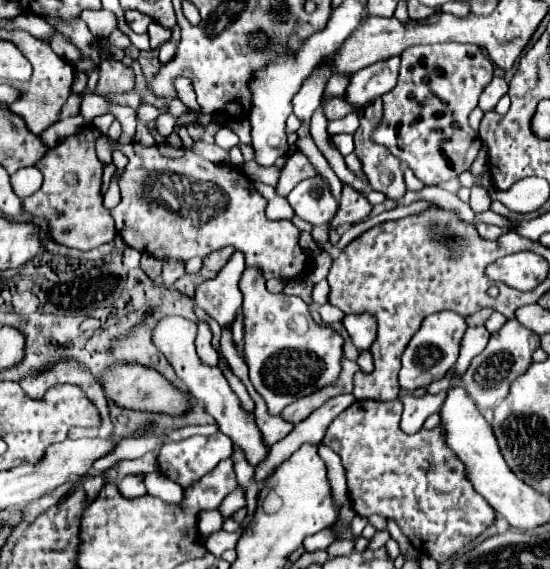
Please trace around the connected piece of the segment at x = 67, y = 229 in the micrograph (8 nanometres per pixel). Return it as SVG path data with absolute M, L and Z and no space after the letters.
M92 124L82 128L82 132L68 136L58 146L50 148L46 156L36 164L44 174L44 184L38 192L24 200L24 210L46 218L52 238L58 244L92 250L100 244L112 242L116 236L114 220L102 204L102 162L94 152L94 142L100 136L100 130Z

